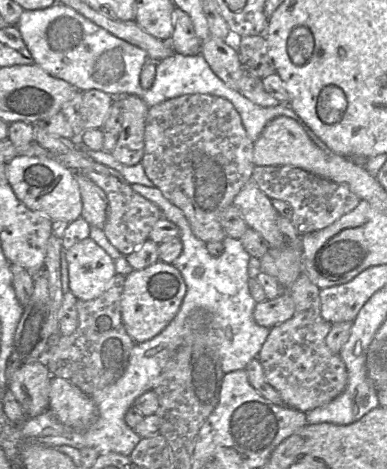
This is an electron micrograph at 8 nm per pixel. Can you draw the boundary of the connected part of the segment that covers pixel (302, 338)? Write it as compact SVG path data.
M305 272L284 293L288 293L294 301L294 315L287 321L271 328L264 342L258 359L268 383L279 393L283 404L302 412L308 412L323 406L343 392L347 385L347 370L342 358L333 353L326 343L326 337L332 328L332 323L325 320L321 313L321 289L312 283Z

